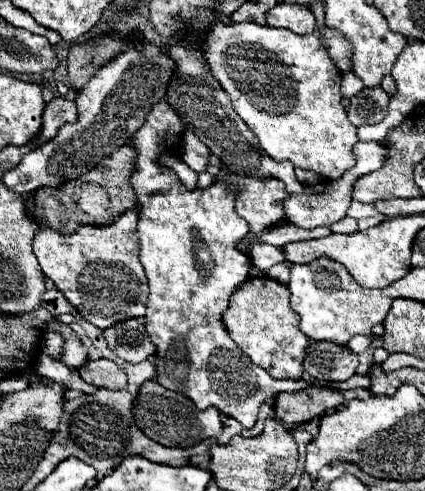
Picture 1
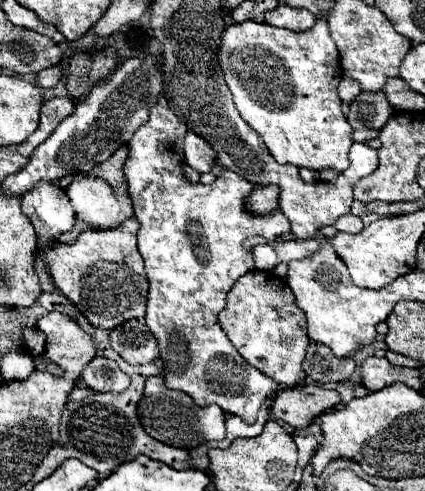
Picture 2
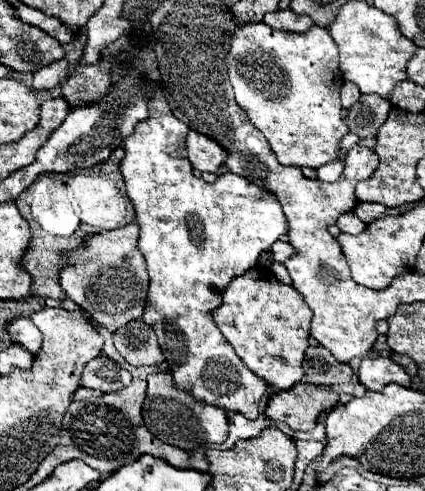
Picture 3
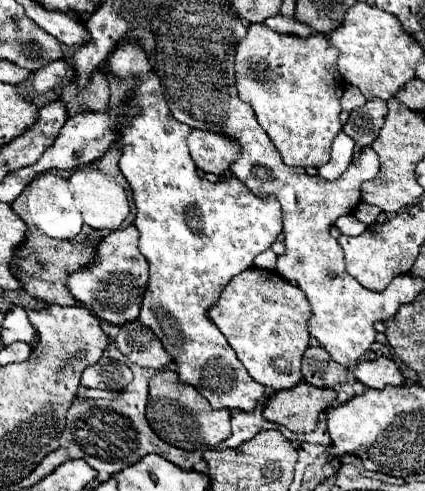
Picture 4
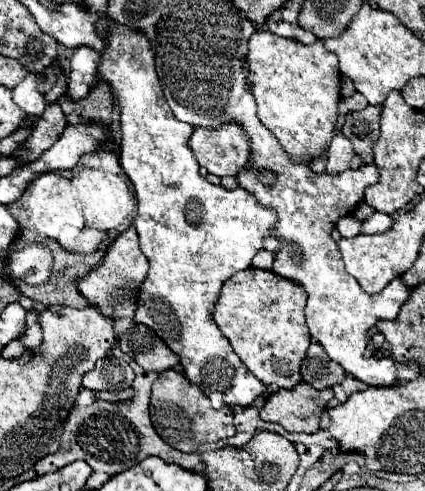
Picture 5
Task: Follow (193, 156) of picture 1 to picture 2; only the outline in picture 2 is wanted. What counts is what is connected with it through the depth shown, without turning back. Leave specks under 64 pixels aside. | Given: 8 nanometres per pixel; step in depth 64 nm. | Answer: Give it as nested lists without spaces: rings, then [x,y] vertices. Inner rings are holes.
[[[194,132],[186,134],[184,140],[184,158],[188,158],[188,166],[192,166],[196,172],[210,172],[216,164],[216,152],[206,144],[204,138],[196,136]]]

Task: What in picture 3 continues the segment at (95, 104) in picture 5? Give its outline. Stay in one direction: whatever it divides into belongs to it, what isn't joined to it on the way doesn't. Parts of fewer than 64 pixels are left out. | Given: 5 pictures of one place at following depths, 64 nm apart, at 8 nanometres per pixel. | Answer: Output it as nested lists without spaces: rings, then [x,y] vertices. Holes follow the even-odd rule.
[[[98,60],[96,64],[78,62],[72,76],[62,86],[62,94],[68,100],[68,104],[74,108],[100,100],[110,88],[110,70],[112,64],[108,60]]]

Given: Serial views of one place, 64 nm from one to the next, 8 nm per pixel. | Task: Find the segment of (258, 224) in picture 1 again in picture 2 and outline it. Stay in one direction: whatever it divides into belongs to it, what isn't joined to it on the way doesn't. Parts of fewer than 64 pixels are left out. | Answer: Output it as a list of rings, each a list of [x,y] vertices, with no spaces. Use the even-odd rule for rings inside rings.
[[[254,184],[252,194],[248,196],[248,200],[244,200],[244,206],[250,214],[270,214],[278,210],[278,194],[280,188],[276,184]]]

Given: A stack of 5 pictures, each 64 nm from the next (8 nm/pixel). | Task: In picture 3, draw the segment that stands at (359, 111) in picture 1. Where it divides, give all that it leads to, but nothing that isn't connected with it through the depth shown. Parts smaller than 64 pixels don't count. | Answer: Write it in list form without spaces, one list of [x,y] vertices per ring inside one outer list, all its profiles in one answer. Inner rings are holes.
[[[364,94],[348,110],[346,124],[350,132],[356,132],[360,138],[374,138],[378,128],[386,122],[388,112],[392,110],[390,102],[376,94]]]

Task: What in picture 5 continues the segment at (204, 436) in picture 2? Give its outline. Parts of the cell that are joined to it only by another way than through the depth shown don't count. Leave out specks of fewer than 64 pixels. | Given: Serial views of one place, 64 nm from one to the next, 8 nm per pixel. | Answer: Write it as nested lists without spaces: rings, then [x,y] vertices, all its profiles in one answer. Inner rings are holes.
[[[164,370],[158,374],[158,380],[152,384],[150,396],[150,420],[156,432],[176,450],[180,452],[196,452],[204,442],[218,442],[236,434],[232,424],[232,408],[224,406],[222,410],[214,410],[210,406],[208,396],[200,392],[194,384],[184,380],[182,372]]]

